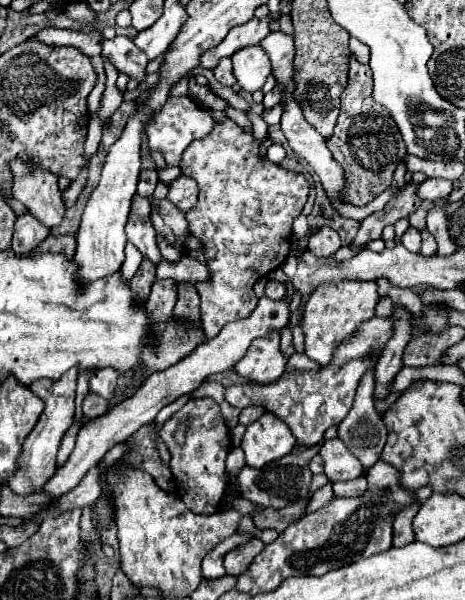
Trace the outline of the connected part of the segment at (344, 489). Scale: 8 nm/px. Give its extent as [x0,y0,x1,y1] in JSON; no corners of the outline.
[332,477,366,497]

